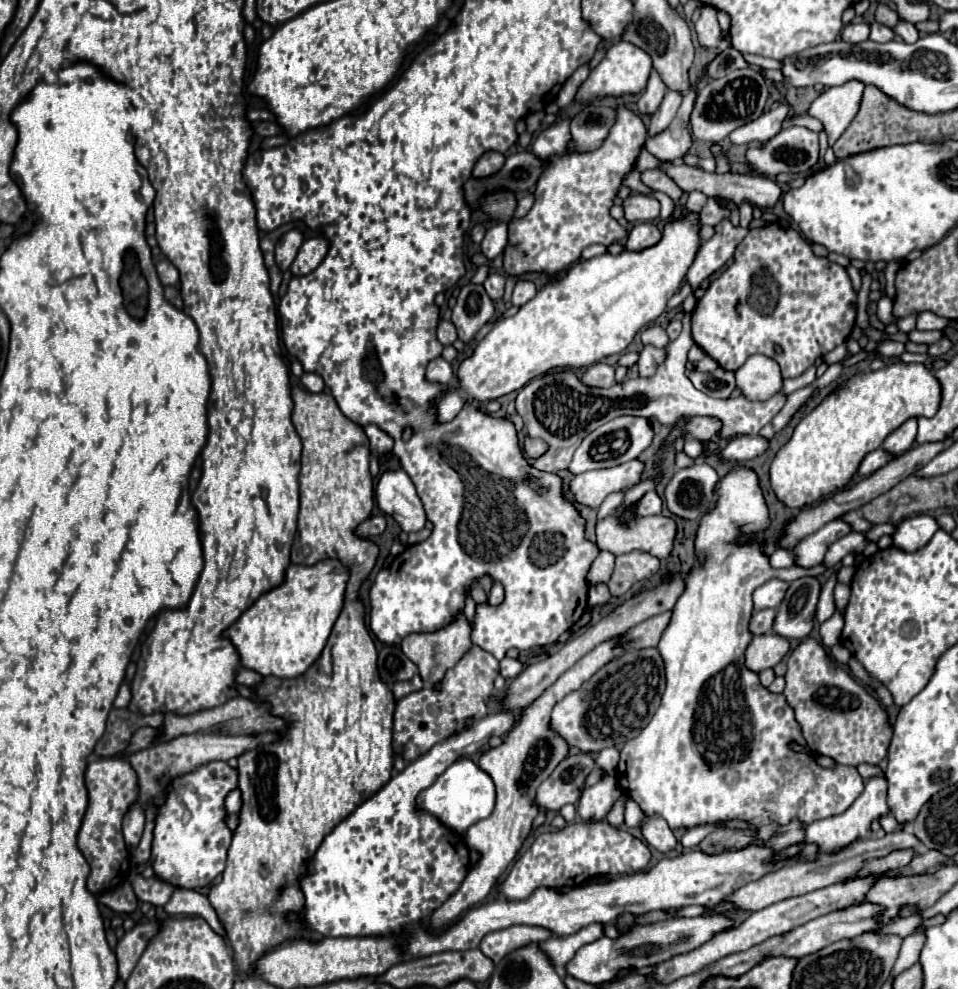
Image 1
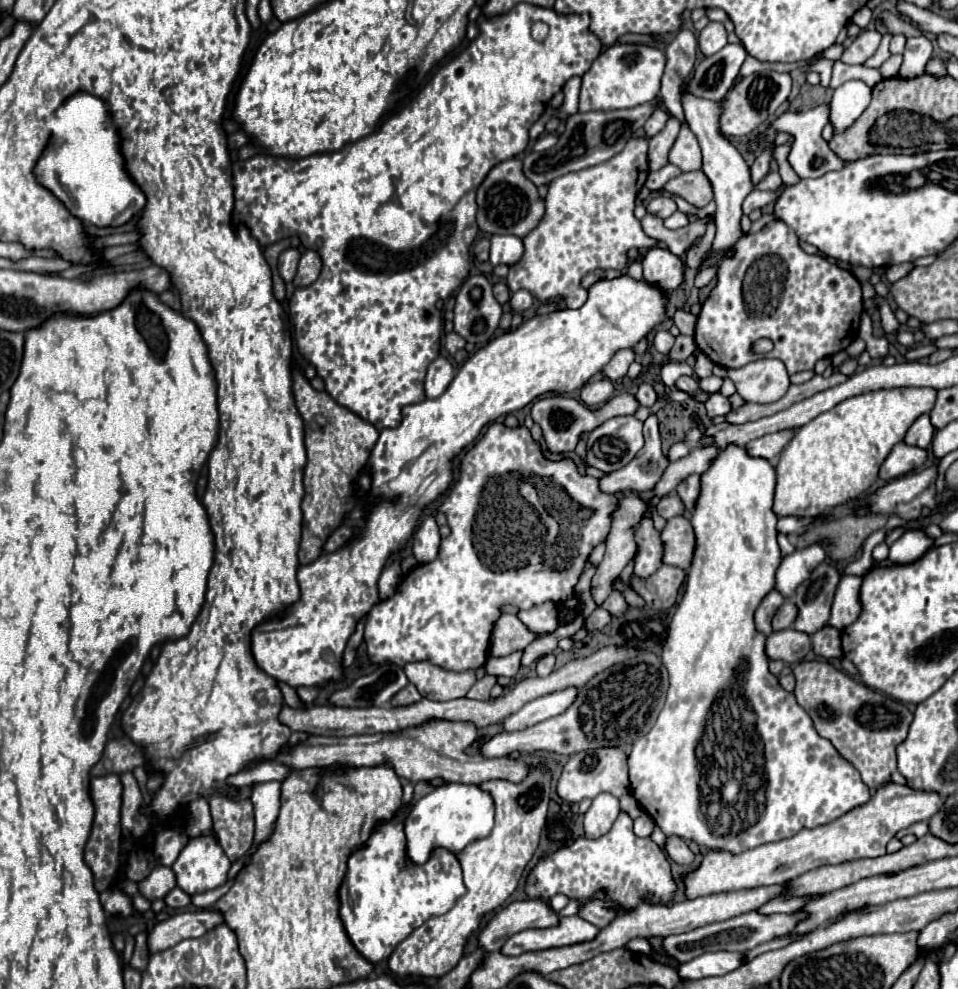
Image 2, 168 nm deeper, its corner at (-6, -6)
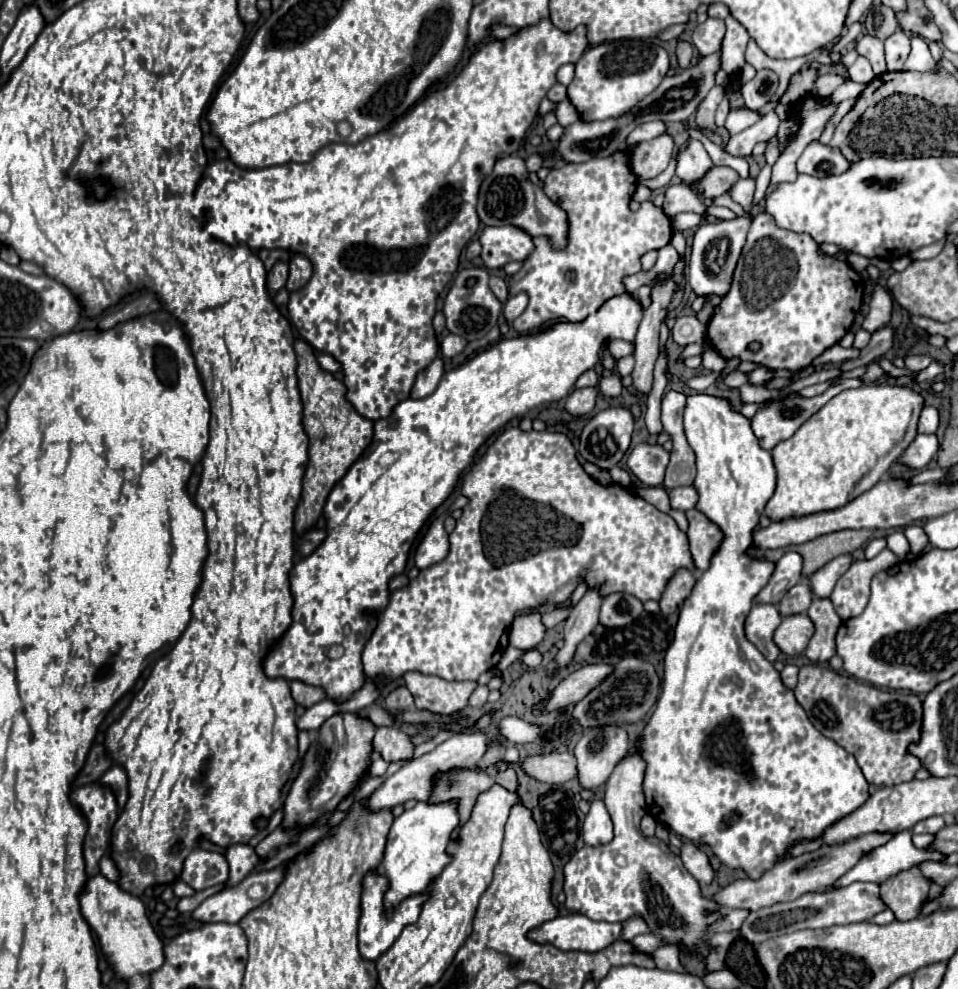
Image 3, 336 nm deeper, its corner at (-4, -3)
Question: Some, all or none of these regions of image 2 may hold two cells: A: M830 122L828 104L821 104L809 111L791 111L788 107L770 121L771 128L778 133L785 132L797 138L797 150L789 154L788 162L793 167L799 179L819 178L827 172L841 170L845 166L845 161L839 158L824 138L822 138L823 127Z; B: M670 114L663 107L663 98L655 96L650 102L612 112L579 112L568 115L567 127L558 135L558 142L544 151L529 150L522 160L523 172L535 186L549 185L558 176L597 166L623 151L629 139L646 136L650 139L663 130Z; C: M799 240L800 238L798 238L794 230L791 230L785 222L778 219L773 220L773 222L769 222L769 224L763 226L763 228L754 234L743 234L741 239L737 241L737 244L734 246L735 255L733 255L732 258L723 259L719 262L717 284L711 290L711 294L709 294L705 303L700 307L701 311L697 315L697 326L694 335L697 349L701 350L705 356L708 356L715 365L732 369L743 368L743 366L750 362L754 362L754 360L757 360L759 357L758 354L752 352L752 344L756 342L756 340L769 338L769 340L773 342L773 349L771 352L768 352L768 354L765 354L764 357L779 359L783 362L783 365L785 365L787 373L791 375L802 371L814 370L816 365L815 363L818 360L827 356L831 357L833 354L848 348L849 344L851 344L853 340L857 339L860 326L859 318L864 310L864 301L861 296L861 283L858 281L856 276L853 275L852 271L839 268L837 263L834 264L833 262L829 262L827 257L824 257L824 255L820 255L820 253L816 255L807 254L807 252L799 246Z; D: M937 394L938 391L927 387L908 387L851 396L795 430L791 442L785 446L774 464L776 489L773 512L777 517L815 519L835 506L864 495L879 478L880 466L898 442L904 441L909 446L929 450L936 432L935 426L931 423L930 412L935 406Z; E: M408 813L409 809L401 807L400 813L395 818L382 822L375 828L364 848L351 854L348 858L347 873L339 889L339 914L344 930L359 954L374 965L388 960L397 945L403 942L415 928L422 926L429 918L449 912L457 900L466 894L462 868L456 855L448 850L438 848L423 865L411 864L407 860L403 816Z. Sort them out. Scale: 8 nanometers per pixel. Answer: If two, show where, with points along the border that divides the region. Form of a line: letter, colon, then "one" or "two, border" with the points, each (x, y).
A: one
B: two, border (662, 106), (646, 120), (643, 125), (643, 135)
C: one
D: two, border (929, 413), (923, 413), (906, 430), (904, 440)
E: one

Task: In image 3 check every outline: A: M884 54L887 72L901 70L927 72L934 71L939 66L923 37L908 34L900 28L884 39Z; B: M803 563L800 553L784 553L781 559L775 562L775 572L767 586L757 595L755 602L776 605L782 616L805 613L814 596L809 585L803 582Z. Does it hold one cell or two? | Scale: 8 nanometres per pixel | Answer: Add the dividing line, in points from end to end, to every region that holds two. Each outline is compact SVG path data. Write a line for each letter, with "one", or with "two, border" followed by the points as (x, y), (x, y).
A: two, border (910, 34), (909, 51), (902, 65), (902, 70)
B: two, border (803, 582), (792, 586), (781, 597), (777, 605)

